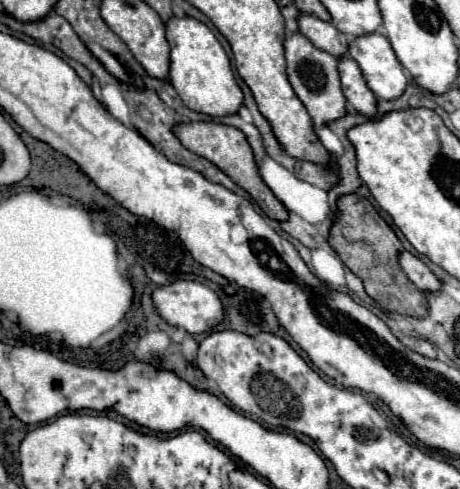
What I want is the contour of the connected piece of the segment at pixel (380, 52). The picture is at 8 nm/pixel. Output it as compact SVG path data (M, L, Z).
M380 32L358 36L348 44L348 54L358 62L368 88L378 98L394 100L404 92L408 78L386 36Z

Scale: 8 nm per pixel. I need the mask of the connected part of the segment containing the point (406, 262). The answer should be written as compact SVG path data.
M408 250L398 252L398 262L400 262L400 268L406 272L406 276L422 292L432 292L432 290L440 288L440 280L430 272L430 268L422 260L418 260L414 254L410 254Z

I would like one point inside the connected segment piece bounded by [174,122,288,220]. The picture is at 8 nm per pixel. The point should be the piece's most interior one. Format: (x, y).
(225, 146)

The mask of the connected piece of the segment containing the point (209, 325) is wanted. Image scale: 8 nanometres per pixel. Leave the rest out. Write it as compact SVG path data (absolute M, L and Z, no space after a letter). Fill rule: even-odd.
M176 280L174 284L162 286L158 290L154 290L152 300L160 312L160 316L176 326L176 328L184 328L190 334L208 334L214 326L218 326L224 320L224 308L220 298L204 284L194 282L194 280Z

